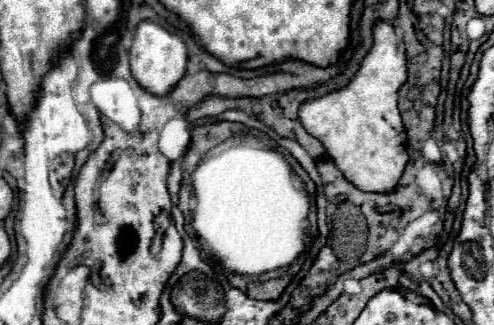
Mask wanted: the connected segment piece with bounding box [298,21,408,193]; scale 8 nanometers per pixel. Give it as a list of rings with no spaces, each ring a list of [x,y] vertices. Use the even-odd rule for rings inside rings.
[[[388,23],[374,27],[374,45],[354,79],[340,91],[300,107],[300,123],[316,137],[342,175],[360,191],[392,193],[408,163],[406,129],[398,111],[398,91],[408,81],[404,41]]]

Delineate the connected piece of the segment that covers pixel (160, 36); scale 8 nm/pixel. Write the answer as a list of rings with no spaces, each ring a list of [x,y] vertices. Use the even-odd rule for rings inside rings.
[[[142,21],[136,27],[136,35],[130,49],[130,69],[132,69],[132,77],[138,81],[138,85],[144,91],[156,97],[166,97],[186,75],[186,61],[188,61],[186,45],[178,35],[172,35],[160,25],[150,21]]]

